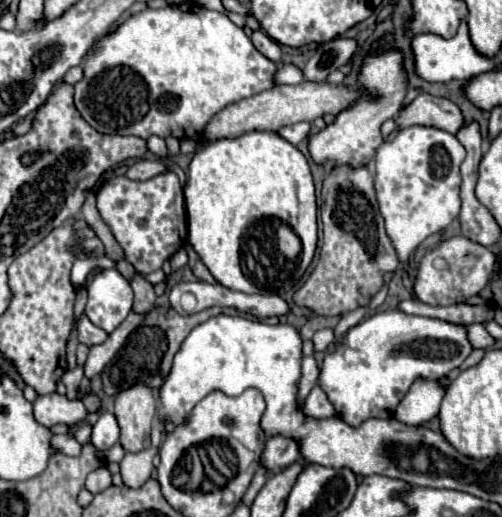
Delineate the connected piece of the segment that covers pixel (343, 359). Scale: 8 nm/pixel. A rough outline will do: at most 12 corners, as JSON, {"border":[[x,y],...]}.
{"border":[[376,313],[318,385],[358,427],[472,353],[460,325]]}

